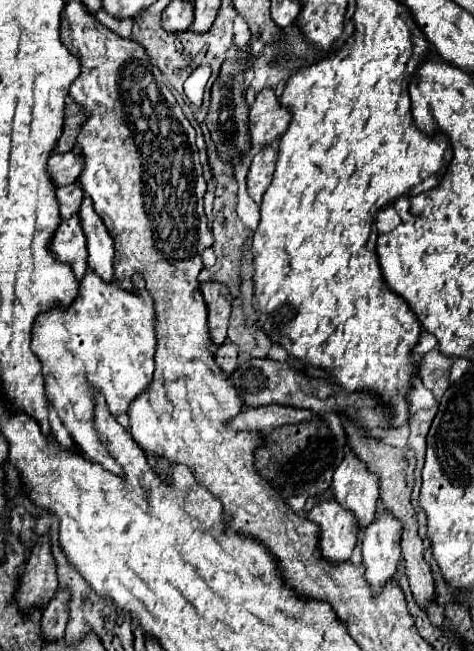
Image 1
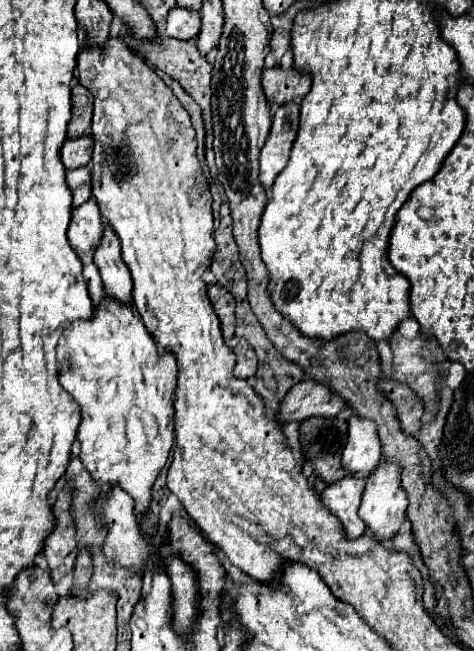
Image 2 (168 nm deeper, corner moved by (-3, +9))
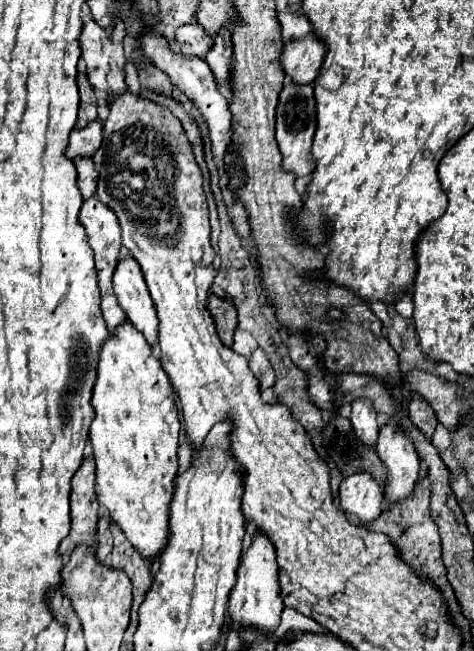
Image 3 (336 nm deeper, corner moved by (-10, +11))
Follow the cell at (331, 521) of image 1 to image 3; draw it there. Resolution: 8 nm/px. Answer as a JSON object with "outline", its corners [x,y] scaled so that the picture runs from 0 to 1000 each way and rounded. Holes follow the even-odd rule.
{"outline":[[[755,725],[722,737],[717,777],[759,802],[785,802],[806,786],[806,747],[776,728]]]}

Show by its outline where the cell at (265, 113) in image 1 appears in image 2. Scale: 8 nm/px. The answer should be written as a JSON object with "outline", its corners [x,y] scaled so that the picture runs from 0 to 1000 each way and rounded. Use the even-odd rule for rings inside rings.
{"outline":[[[593,101],[559,108],[551,129],[572,163],[601,163],[618,157],[622,147],[648,147],[656,138],[656,120],[648,114],[635,114],[622,104],[593,108]]]}

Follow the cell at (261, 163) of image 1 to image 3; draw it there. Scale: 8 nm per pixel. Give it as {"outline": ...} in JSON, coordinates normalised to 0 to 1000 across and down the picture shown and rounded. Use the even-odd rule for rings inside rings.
{"outline":[[[599,123],[599,135],[591,138],[586,163],[582,163],[582,215],[591,233],[599,240],[599,261],[620,264],[624,270],[646,270],[662,264],[662,243],[654,237],[658,212],[667,203],[667,157],[654,129],[620,129],[616,123]]]}

